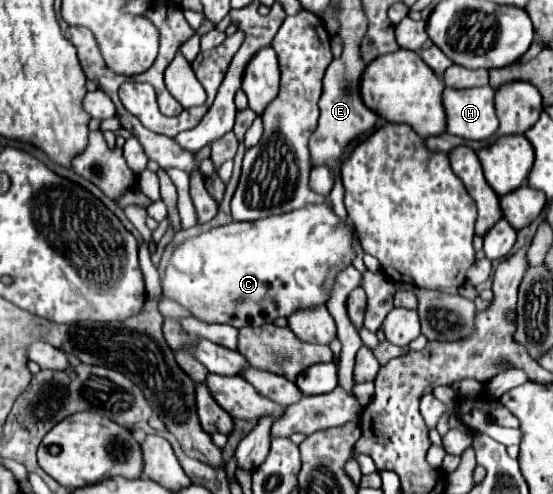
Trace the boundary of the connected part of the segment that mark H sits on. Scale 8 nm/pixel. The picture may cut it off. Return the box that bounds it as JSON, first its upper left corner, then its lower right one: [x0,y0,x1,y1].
[442,85,498,139]

